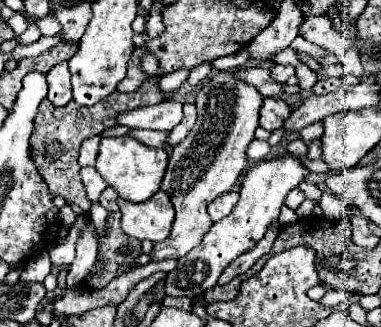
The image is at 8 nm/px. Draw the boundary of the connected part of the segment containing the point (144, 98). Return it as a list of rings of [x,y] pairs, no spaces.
[[[149,78],[145,80],[145,84],[141,84],[139,90],[131,92],[131,94],[121,94],[121,92],[113,92],[109,94],[105,100],[101,100],[95,106],[79,106],[73,100],[67,106],[53,106],[47,98],[39,104],[39,112],[33,120],[35,128],[33,134],[29,138],[29,146],[31,146],[31,158],[37,166],[37,172],[41,174],[41,178],[47,182],[49,192],[53,196],[63,196],[67,198],[67,202],[75,202],[83,208],[83,212],[89,212],[91,202],[87,198],[85,186],[81,182],[79,170],[81,166],[77,164],[77,156],[79,156],[79,146],[83,140],[99,136],[103,130],[109,130],[117,124],[117,116],[119,112],[125,110],[135,110],[135,108],[143,108],[143,106],[153,106],[165,100],[165,92],[159,88],[159,78]]]

